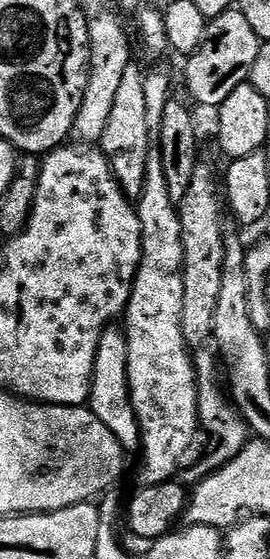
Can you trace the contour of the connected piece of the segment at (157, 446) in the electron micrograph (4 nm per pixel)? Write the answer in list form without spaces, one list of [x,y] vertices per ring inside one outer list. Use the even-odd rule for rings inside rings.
[[[144,72],[145,79],[145,108],[147,124],[149,126],[149,143],[152,145],[149,151],[149,159],[147,159],[147,166],[145,166],[145,188],[141,190],[137,202],[137,212],[141,219],[141,235],[143,236],[143,250],[141,251],[141,263],[139,270],[135,276],[133,283],[133,291],[131,298],[125,310],[125,332],[127,335],[127,350],[129,351],[129,391],[131,392],[131,402],[133,403],[133,411],[139,420],[139,431],[141,434],[141,454],[143,453],[143,466],[139,469],[140,486],[145,485],[160,485],[166,481],[172,480],[180,472],[183,460],[187,457],[187,452],[191,449],[191,444],[195,441],[195,432],[200,432],[201,426],[199,423],[199,404],[197,403],[197,395],[199,388],[195,382],[195,363],[193,360],[192,350],[189,348],[185,335],[181,331],[181,307],[183,306],[183,296],[185,295],[185,287],[183,286],[183,232],[181,231],[181,219],[179,218],[179,206],[173,199],[173,195],[169,195],[169,182],[165,176],[165,163],[161,157],[161,151],[155,147],[158,146],[161,139],[161,118],[165,116],[165,107],[173,100],[173,93],[171,93],[171,81],[163,73]]]

